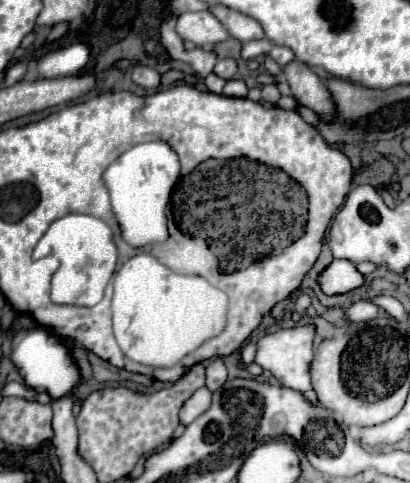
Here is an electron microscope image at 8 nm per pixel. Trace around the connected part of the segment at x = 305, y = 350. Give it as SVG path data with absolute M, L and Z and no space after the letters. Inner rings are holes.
M297 327L297 329L281 329L273 335L265 335L257 341L257 357L255 363L259 363L263 369L271 371L273 377L289 389L299 391L309 403L319 405L319 399L311 385L311 363L313 363L313 327Z

